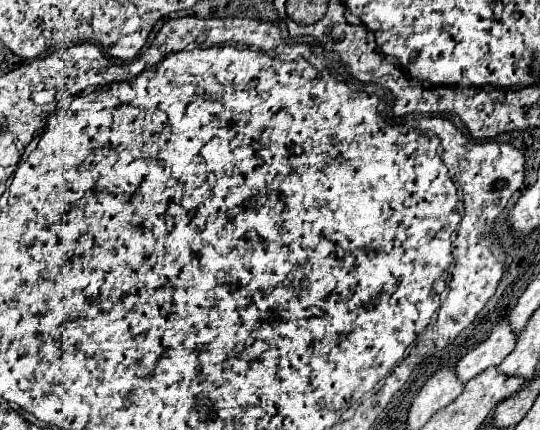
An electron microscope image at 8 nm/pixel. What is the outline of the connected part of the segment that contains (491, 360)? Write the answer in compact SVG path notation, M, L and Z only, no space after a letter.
M507 320L499 322L483 344L479 344L475 350L465 354L457 362L457 366L455 366L457 378L461 382L469 382L483 370L487 370L491 366L499 366L509 356L509 352L515 348L515 342L517 342L517 334L513 334L513 330L509 330Z

